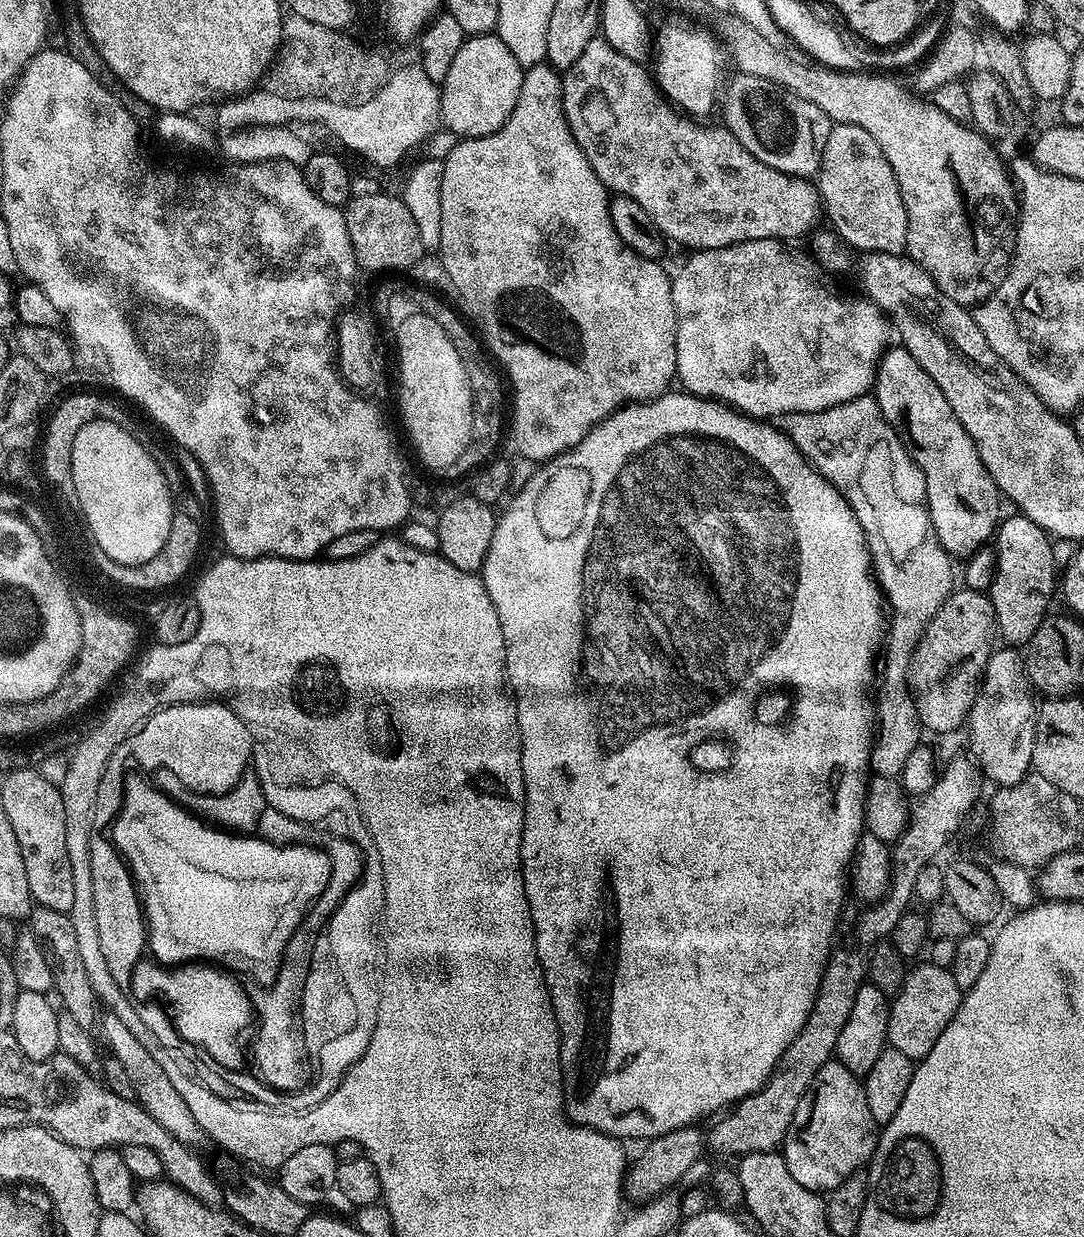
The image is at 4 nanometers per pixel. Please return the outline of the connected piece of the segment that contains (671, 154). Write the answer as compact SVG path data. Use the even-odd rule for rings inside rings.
M594 38L578 54L578 62L562 76L566 122L609 193L634 198L665 241L673 240L687 250L725 248L747 240L796 242L792 240L807 237L817 227L820 216L822 220L822 201L819 187L811 179L791 176L758 162L729 128L711 128L704 124L708 122L685 114L660 91L653 73L646 69L644 64L626 58L626 54L618 54L602 38Z

